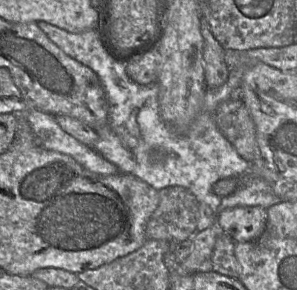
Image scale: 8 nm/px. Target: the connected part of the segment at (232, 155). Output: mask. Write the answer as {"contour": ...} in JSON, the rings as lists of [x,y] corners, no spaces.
{"contour":[[[45,21],[36,23],[64,53],[91,68],[104,88],[109,105],[108,123],[95,130],[98,139],[92,148],[116,165],[120,172],[134,175],[158,191],[169,186],[182,186],[190,190],[199,203],[197,231],[203,231],[205,225],[210,223],[209,216],[213,212],[218,214],[222,200],[214,193],[213,185],[221,179],[241,177],[249,170],[250,163],[224,137],[213,117],[217,107],[230,100],[232,92],[241,87],[243,74],[248,68],[230,69],[228,80],[223,86],[207,89],[203,111],[186,132],[177,133],[160,117],[158,83],[140,85],[132,81],[127,75],[126,65],[107,54],[94,28],[82,33],[71,33]]]}

